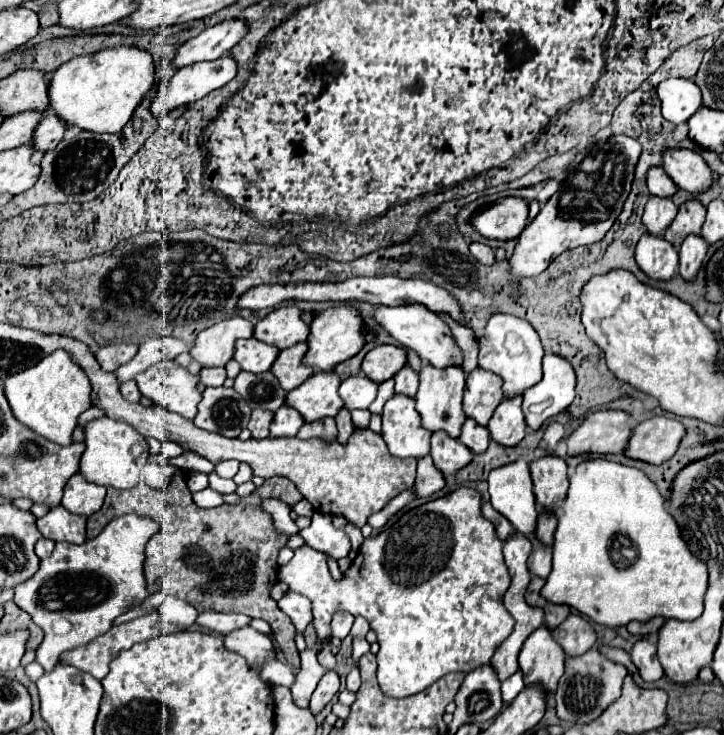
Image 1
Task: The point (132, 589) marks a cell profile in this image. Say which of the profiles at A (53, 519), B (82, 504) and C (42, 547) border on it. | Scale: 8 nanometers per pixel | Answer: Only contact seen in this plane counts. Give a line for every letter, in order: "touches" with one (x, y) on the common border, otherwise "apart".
A: touches (71, 542)
B: apart
C: touches (51, 553)

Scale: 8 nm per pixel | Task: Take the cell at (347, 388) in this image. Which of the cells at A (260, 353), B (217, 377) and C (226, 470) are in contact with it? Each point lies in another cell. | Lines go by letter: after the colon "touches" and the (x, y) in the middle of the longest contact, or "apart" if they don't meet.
A: apart
B: apart
C: apart

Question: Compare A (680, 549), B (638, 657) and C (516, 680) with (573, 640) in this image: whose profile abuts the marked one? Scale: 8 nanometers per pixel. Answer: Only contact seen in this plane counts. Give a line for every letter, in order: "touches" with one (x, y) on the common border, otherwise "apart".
A: touches (586, 616)
B: apart
C: apart

